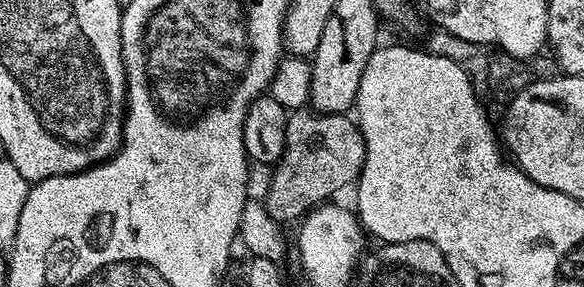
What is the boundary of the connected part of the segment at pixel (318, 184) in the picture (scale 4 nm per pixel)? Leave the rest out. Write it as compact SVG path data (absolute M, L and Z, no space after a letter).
M292 110L286 124L286 148L271 171L268 191L262 203L276 223L295 223L309 210L327 203L339 190L344 190L359 179L366 148L359 125L348 114L320 114L317 110Z

